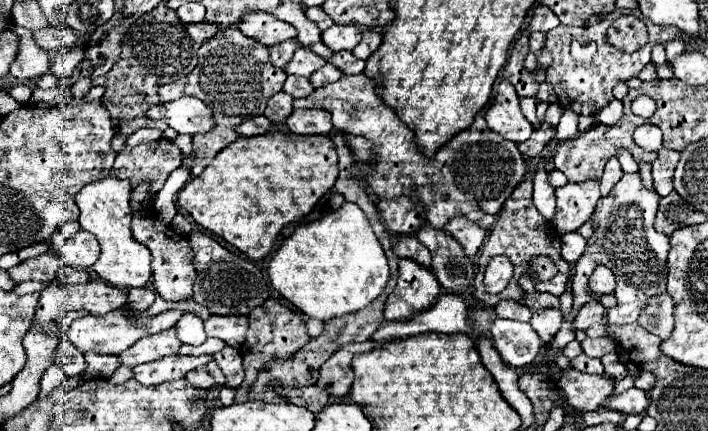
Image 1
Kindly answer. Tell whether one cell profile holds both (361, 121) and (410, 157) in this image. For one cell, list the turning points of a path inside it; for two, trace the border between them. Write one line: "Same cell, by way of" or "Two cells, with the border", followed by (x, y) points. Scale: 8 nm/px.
Same cell, by way of (375, 136)

